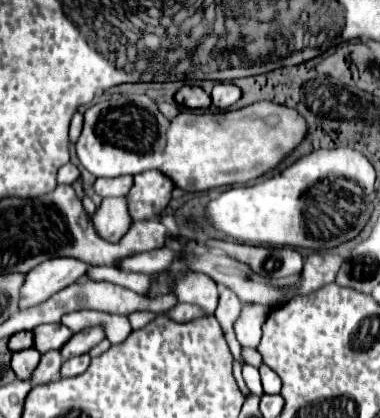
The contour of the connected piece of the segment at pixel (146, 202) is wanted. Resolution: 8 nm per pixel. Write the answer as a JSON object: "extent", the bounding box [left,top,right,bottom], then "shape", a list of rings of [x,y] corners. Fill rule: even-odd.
{"extent":[126,170,174,220],"shape":[[[156,170],[136,174],[134,186],[126,196],[132,220],[148,220],[160,214],[170,202],[172,188],[174,184]]]}

